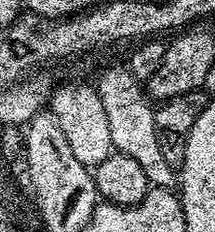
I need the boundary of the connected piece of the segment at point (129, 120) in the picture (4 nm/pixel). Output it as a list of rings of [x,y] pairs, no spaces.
[[[125,64],[107,67],[95,79],[95,85],[99,92],[99,100],[103,100],[103,112],[107,112],[107,124],[111,128],[114,151],[131,156],[131,160],[138,161],[143,167],[143,172],[147,172],[150,187],[172,187],[175,182],[175,170],[163,157],[163,148],[159,148],[159,136],[155,132],[153,115],[155,106],[147,97],[146,87]]]

